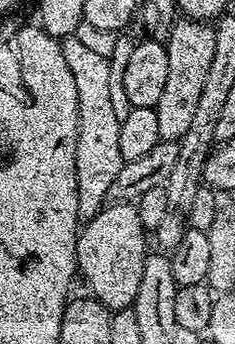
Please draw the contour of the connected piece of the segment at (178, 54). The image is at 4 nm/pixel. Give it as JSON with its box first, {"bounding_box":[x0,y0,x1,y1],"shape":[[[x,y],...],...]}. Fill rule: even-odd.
{"bounding_box":[157,18,214,141],"shape":[[[190,18],[176,19],[171,31],[165,37],[169,54],[169,78],[165,81],[165,91],[161,93],[161,102],[157,102],[157,130],[160,141],[182,140],[185,130],[193,122],[193,113],[197,110],[197,102],[201,99],[201,89],[213,59],[214,27],[202,20]]]}

